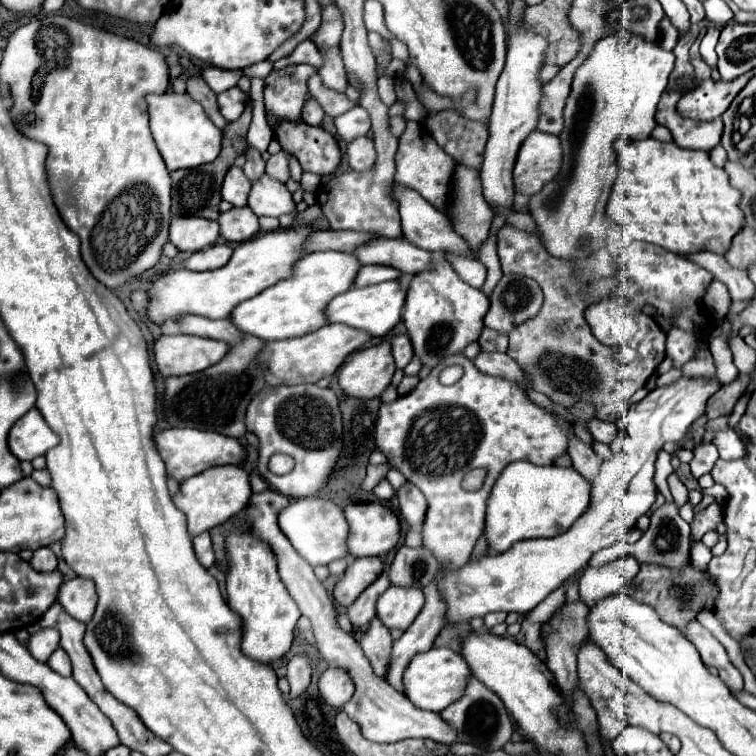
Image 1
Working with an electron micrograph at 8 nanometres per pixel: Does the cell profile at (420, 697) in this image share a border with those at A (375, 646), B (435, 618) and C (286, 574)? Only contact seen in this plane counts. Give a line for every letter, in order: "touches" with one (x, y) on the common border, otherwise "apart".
A: apart
B: touches (409, 662)
C: touches (417, 706)

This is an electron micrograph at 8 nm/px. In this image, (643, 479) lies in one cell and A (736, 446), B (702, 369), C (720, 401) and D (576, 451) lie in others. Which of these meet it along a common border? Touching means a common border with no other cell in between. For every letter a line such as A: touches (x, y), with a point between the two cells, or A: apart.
A: apart
B: touches (697, 378)
C: touches (710, 396)
D: touches (599, 471)

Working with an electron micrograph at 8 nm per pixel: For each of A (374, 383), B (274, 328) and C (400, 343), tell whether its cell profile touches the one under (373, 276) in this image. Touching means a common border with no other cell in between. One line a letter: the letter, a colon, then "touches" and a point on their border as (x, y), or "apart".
A: apart
B: touches (355, 275)
C: apart

